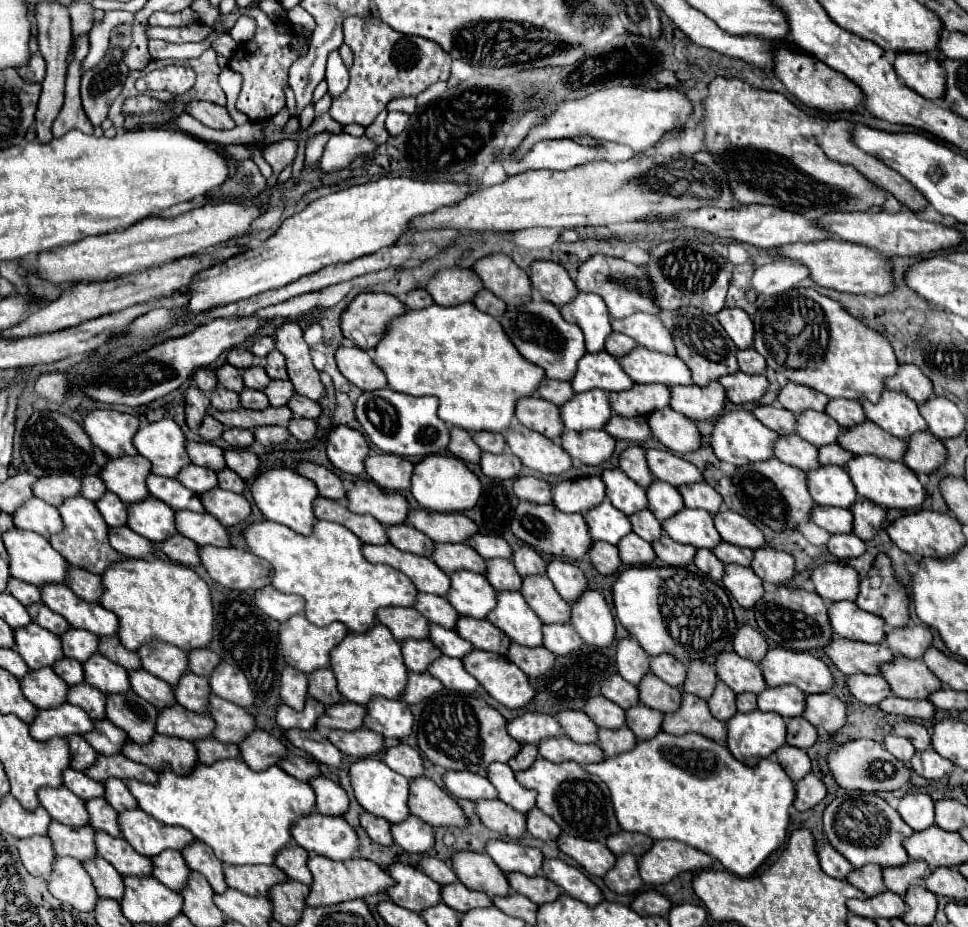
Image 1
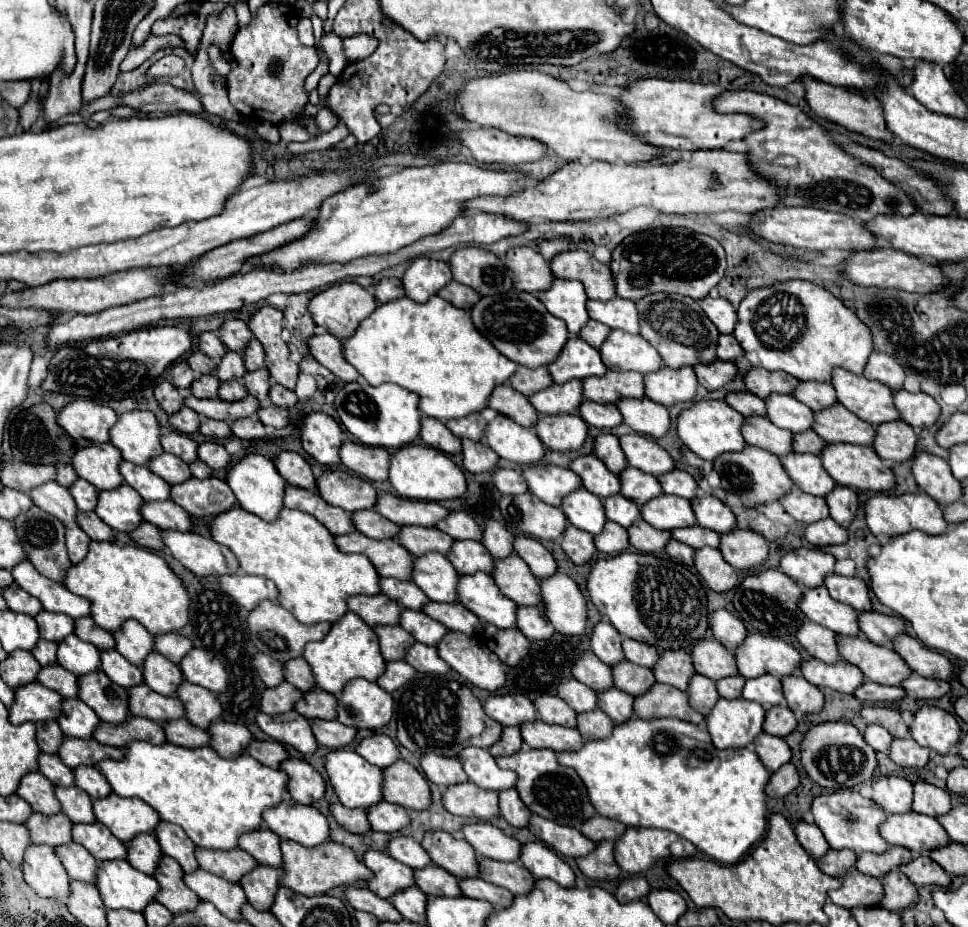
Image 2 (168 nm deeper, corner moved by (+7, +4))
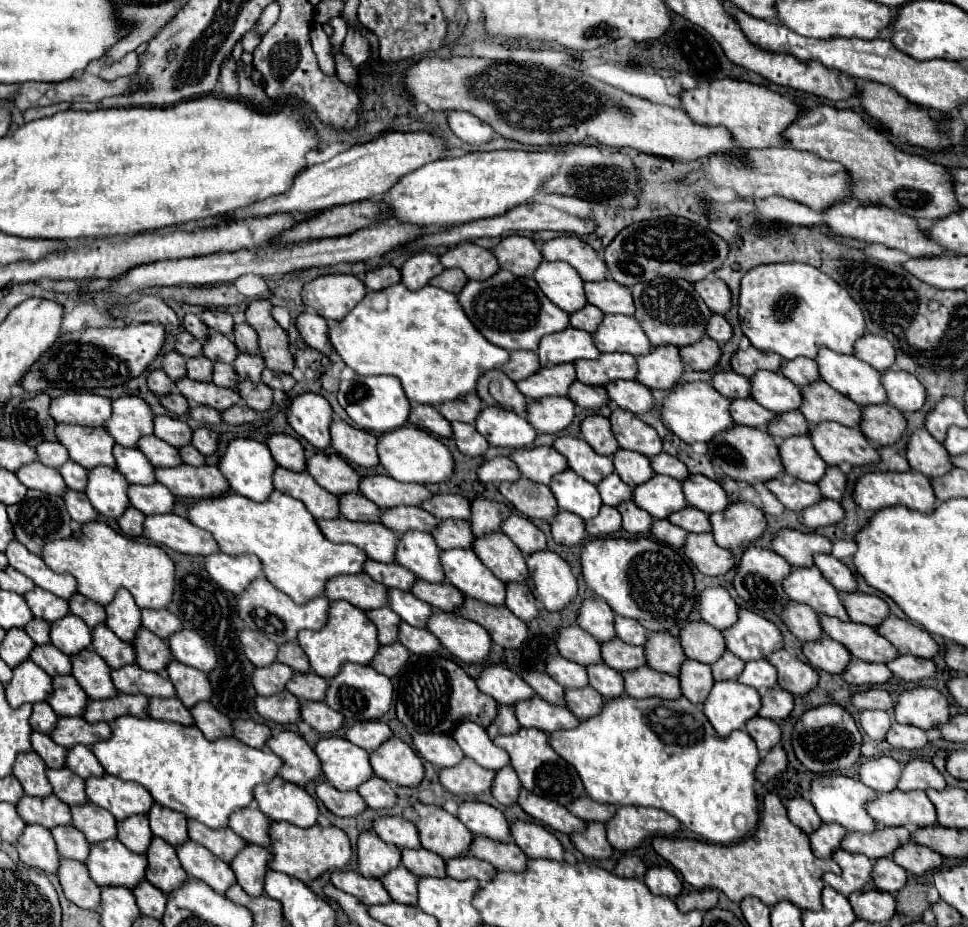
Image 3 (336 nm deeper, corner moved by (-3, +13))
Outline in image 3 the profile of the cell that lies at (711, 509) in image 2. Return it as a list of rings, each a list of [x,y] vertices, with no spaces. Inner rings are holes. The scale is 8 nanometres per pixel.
[[[691,474],[685,480],[681,480],[681,488],[685,498],[691,506],[705,514],[723,512],[729,504],[725,490],[719,486],[719,482],[705,478],[701,474]]]

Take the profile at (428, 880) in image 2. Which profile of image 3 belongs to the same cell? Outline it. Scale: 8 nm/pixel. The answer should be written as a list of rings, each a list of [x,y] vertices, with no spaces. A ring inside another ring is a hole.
[[[401,848],[401,864],[415,876],[445,876],[445,860],[425,848]]]

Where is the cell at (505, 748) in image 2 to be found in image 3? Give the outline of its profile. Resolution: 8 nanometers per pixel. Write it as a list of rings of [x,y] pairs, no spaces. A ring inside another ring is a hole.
[[[497,706],[497,716],[485,730],[493,738],[497,734],[513,734],[517,728],[519,728],[519,722],[513,714],[513,708],[511,706]]]

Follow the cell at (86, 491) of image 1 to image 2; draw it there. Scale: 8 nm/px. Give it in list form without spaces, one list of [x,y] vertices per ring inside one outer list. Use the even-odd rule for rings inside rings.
[[[57,465],[57,483],[71,487],[75,481],[79,479],[79,475],[75,473],[75,469],[71,465]]]

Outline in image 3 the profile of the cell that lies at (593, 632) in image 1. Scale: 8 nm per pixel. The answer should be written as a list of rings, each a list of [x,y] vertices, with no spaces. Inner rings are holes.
[[[541,550],[525,556],[531,570],[525,584],[533,596],[551,612],[565,608],[577,594],[577,578],[569,564],[551,550]]]

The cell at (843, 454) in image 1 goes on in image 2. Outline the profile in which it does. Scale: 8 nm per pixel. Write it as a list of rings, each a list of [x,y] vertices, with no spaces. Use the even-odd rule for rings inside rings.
[[[809,431],[809,433],[795,433],[795,439],[793,439],[793,451],[795,453],[821,455],[823,447],[825,447],[825,441],[815,437],[813,431]]]

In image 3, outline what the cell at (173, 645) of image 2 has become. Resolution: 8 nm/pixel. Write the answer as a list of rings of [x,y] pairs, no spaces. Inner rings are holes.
[[[151,608],[141,610],[141,624],[163,640],[167,640],[173,632],[179,632],[183,628],[181,620],[169,610],[151,610]]]

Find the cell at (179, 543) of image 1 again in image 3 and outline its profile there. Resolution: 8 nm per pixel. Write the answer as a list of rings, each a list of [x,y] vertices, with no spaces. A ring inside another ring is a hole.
[[[129,506],[119,518],[117,518],[117,524],[121,528],[123,534],[127,536],[141,536],[141,524],[145,520],[145,514],[143,512],[137,512],[133,506]]]

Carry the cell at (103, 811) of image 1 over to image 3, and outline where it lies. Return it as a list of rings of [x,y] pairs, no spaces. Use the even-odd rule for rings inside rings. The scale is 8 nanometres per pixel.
[[[59,768],[59,770],[47,770],[47,780],[53,786],[53,794],[65,802],[65,804],[85,804],[87,796],[85,796],[85,786],[83,786],[83,778],[79,778],[77,774],[69,772],[67,768]]]

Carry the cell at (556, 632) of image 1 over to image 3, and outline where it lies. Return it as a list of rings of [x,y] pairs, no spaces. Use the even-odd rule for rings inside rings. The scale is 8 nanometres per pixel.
[[[507,582],[505,584],[505,606],[521,620],[533,620],[539,612],[537,600],[523,582]]]

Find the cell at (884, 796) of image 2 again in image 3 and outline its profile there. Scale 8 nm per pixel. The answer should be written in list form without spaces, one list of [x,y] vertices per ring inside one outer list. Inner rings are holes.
[[[877,756],[871,760],[863,760],[857,772],[857,780],[877,792],[891,792],[897,788],[897,780],[901,774],[901,764],[891,756]]]

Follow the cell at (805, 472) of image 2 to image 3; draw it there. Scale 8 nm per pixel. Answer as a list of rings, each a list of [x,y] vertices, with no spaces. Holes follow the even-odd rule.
[[[807,436],[785,438],[779,444],[779,456],[781,456],[785,472],[805,482],[817,482],[825,474],[825,468],[827,468],[821,456],[813,452],[813,444],[809,444]]]

